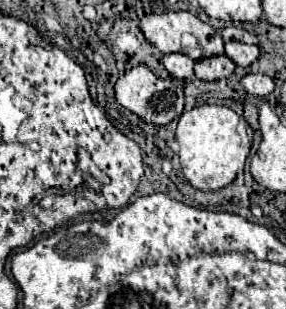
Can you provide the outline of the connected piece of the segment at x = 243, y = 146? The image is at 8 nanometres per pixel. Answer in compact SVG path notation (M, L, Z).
M199 105L183 113L177 125L175 139L179 143L179 161L185 179L197 191L219 191L227 187L239 171L253 143L253 131L243 117L223 105Z

